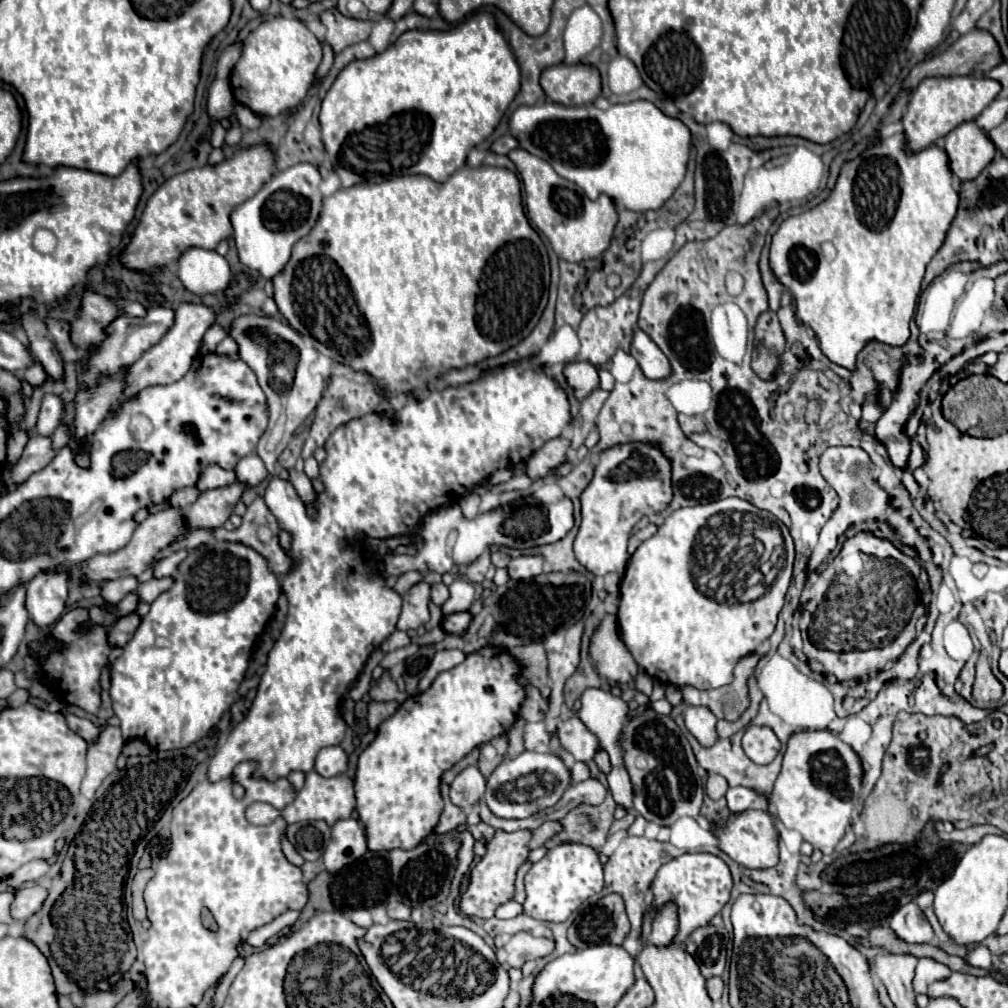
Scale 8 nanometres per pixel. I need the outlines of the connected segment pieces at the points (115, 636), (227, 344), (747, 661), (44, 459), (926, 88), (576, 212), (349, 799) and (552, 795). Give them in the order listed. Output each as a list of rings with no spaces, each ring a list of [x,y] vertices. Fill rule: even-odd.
[[[130,613],[130,615],[126,615],[126,617],[120,617],[120,619],[114,623],[112,631],[108,633],[108,643],[110,643],[112,647],[124,647],[124,645],[132,639],[132,633],[136,631],[136,625],[138,625],[138,623],[140,623],[140,617],[134,615],[134,613]]]
[[[226,335],[226,339],[218,345],[216,353],[218,353],[218,355],[232,355],[232,353],[238,353],[238,343],[236,343],[230,335]]]
[[[752,653],[738,661],[734,667],[734,681],[730,685],[718,687],[718,689],[694,689],[694,687],[682,687],[684,703],[688,705],[704,705],[708,707],[718,719],[734,721],[738,719],[744,709],[748,707],[748,685],[746,679],[752,675],[756,663],[760,659],[760,653]]]
[[[32,435],[20,461],[16,463],[16,467],[4,471],[2,479],[6,485],[12,483],[24,483],[32,473],[44,469],[52,457],[56,455],[56,451],[52,449],[52,437],[42,437],[42,435]]]
[[[956,75],[956,77],[928,77],[924,79],[910,97],[908,109],[902,117],[904,133],[908,137],[908,151],[922,151],[932,143],[938,143],[954,127],[964,121],[976,119],[984,107],[1000,93],[1000,83],[986,77]]]
[[[514,149],[508,157],[516,163],[520,177],[526,189],[526,209],[528,217],[538,231],[542,231],[554,253],[570,263],[580,263],[602,255],[610,247],[614,227],[618,223],[618,213],[608,195],[600,195],[596,201],[590,201],[586,193],[572,181],[560,177],[548,161],[530,155],[524,149]]]
[[[316,771],[306,773],[306,783],[298,791],[294,803],[290,803],[282,817],[286,823],[324,819],[328,825],[340,817],[350,817],[356,807],[352,781],[344,777],[320,777]]]
[[[522,751],[514,759],[504,759],[486,781],[486,805],[496,817],[504,819],[526,819],[536,811],[552,807],[562,793],[570,787],[570,773],[562,759],[552,753]]]

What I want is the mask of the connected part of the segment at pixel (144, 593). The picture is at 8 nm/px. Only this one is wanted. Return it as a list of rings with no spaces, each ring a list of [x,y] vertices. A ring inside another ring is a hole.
[[[170,577],[150,579],[150,581],[138,585],[136,595],[138,595],[140,603],[152,603],[152,601],[156,599],[156,593],[162,593],[164,589],[168,589],[168,585],[172,585],[172,579],[170,579]]]

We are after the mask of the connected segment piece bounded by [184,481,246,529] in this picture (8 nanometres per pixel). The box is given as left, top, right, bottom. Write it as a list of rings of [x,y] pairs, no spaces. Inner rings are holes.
[[[234,481],[232,485],[202,491],[196,503],[192,503],[184,511],[184,517],[186,521],[190,521],[192,529],[222,527],[224,521],[232,515],[234,505],[240,501],[244,491],[246,491],[246,485],[240,481]]]

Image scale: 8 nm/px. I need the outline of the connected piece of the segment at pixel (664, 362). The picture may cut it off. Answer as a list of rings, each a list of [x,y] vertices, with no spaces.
[[[634,329],[630,353],[648,379],[666,379],[670,375],[668,359],[660,353],[660,349],[656,349],[656,343],[642,329]]]

